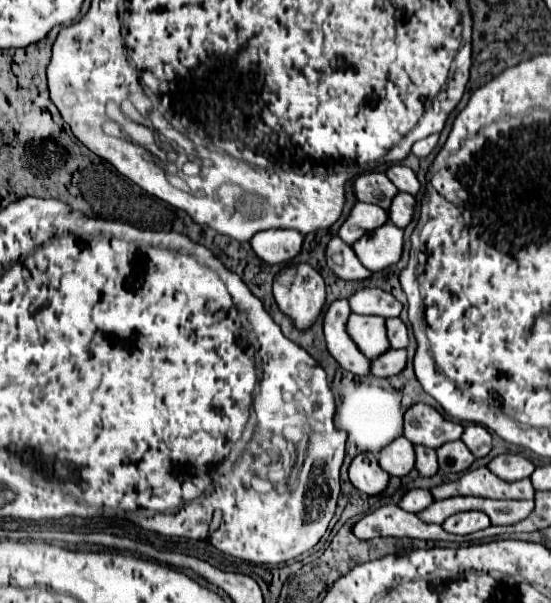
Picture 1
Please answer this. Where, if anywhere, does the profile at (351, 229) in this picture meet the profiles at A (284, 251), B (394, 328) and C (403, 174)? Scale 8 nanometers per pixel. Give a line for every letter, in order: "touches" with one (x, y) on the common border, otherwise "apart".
A: apart
B: apart
C: apart

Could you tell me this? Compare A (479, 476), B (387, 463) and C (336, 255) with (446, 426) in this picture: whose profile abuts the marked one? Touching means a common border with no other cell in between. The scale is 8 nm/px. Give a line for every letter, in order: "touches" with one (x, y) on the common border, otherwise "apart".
A: apart
B: touches (408, 439)
C: apart

